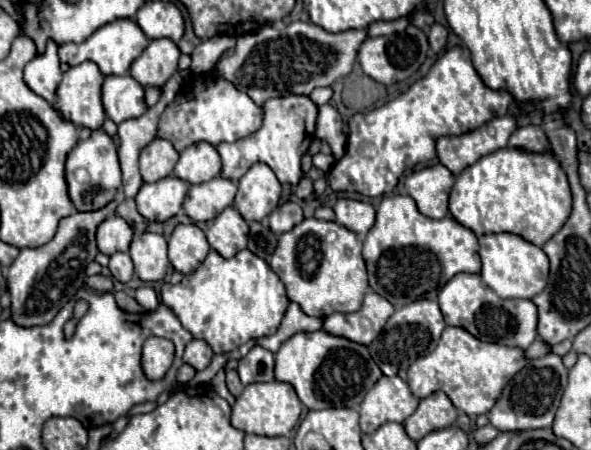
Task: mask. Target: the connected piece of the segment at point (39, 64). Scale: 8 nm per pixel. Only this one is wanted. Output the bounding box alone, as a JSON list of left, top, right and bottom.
[25,41,61,103]

